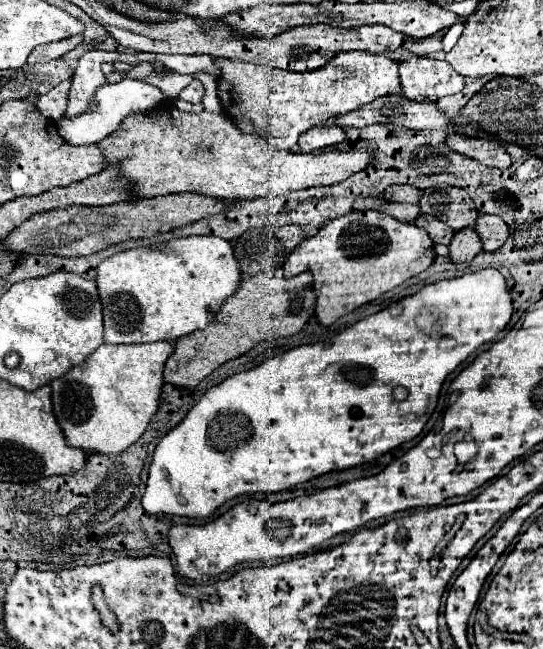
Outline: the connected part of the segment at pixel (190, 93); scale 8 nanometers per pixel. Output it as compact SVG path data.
M192 81L188 87L184 87L184 89L180 91L178 99L188 101L188 103L198 103L198 101L202 99L202 95L204 95L204 87L202 87L202 83L200 83L200 81Z

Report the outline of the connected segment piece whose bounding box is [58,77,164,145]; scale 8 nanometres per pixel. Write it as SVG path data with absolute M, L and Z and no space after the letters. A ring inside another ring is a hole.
M124 77L120 83L106 83L104 87L100 87L96 91L94 99L96 99L96 107L92 111L82 113L82 115L78 115L74 119L64 117L64 119L58 121L58 133L70 145L98 143L106 135L114 133L126 115L136 113L136 111L150 111L150 109L154 109L154 107L164 103L164 95L162 95L162 91L156 85L150 85L150 83L140 81L140 79L128 79L128 77Z

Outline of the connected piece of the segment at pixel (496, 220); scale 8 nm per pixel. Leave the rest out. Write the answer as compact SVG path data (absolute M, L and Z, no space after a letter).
M480 215L476 219L474 229L476 229L476 233L482 239L484 251L496 251L508 239L508 227L506 227L506 223L500 217L496 217L496 215Z

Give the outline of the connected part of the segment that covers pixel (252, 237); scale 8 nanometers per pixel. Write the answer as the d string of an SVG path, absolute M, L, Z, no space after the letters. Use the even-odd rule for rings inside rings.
M298 225L248 229L234 245L234 257L240 263L244 275L256 275L282 267L292 249L304 239Z

